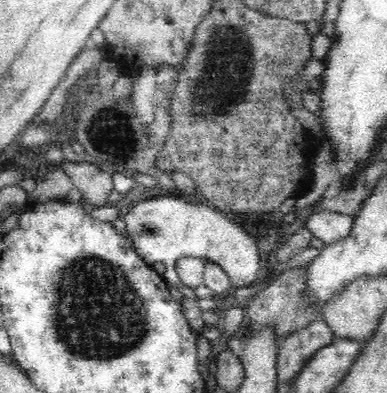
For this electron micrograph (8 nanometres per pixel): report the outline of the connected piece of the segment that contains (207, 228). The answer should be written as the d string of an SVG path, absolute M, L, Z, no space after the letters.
M172 192L164 196L144 197L140 203L135 203L128 211L123 211L122 217L126 222L126 234L132 240L136 254L151 266L155 263L166 265L163 274L165 281L187 297L182 310L196 334L200 334L205 326L203 312L197 305L194 291L184 286L176 276L174 266L180 257L202 257L220 265L229 276L233 290L252 288L262 275L254 237L240 222L236 222L233 215L210 204L192 204L177 192Z

